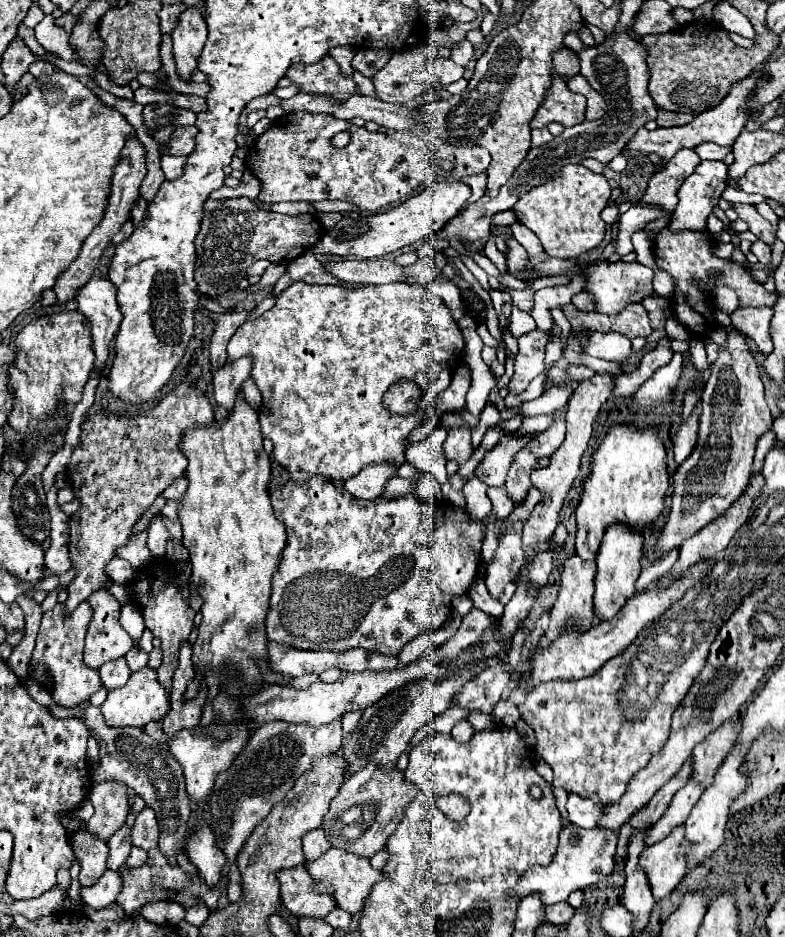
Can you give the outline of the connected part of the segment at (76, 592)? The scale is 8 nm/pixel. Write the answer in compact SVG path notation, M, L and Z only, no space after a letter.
M178 384L170 394L166 394L160 404L156 404L146 414L138 416L114 416L114 414L96 414L84 420L80 444L72 454L72 460L68 464L68 480L72 484L75 497L79 498L82 508L70 516L70 560L72 568L76 570L74 580L68 584L68 600L66 610L74 610L82 600L88 600L92 592L96 590L108 590L120 604L130 602L128 586L116 584L108 578L106 566L116 556L116 550L126 546L134 524L142 518L142 514L154 504L156 496L162 494L172 482L186 476L188 460L180 450L180 442L184 432L190 428L208 428L214 424L214 410L206 396L202 396L200 390L196 390L194 384Z

